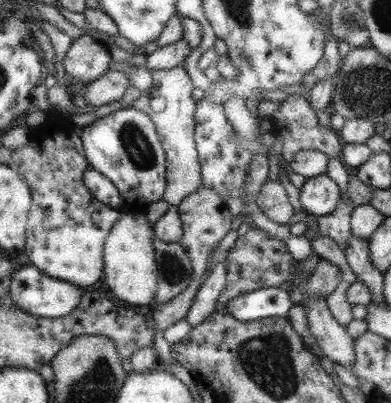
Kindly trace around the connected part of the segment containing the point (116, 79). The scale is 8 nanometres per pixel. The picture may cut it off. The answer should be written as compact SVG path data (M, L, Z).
M109 70L96 81L85 85L85 103L97 109L108 103L118 102L130 89L130 83L129 74Z

